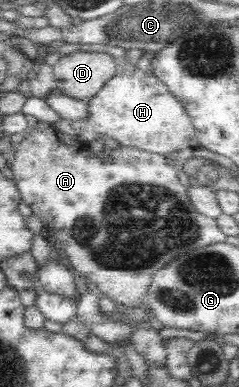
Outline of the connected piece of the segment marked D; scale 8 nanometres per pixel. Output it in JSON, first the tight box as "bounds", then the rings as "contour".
{"bounds":[52,52,117,103],"contour":[[[81,52],[63,56],[52,67],[60,95],[89,103],[115,76],[117,62],[105,52]]]}

